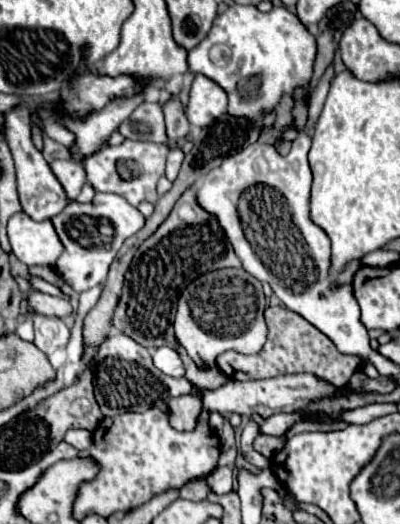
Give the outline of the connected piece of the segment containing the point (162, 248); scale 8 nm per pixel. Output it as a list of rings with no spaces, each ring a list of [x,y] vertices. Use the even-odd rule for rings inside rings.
[[[187,189],[179,197],[179,203],[175,203],[171,215],[137,249],[135,265],[125,275],[123,293],[119,297],[113,321],[139,345],[147,349],[169,345],[177,349],[179,355],[185,359],[187,353],[173,333],[177,299],[193,279],[225,267],[241,267],[241,261],[235,255],[229,239],[223,235],[223,229],[219,227],[215,215],[203,211],[203,207],[199,207],[195,199],[195,191]]]

